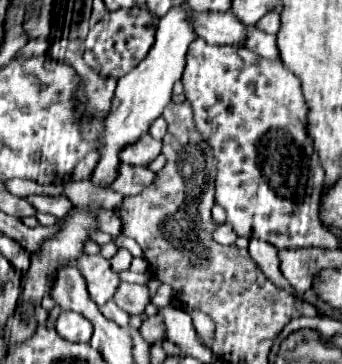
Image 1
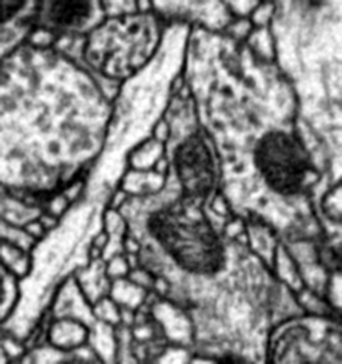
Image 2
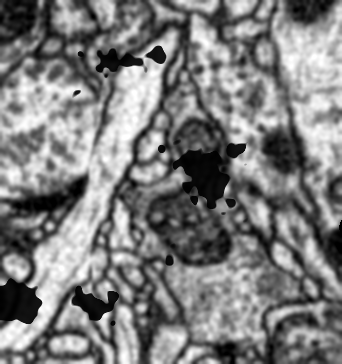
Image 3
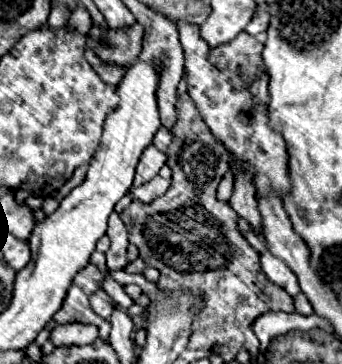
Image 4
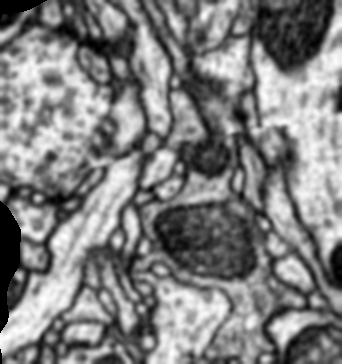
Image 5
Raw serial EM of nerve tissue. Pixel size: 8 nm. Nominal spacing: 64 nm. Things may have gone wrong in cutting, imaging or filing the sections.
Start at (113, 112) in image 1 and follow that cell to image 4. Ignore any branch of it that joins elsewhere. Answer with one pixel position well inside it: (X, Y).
(62, 244)

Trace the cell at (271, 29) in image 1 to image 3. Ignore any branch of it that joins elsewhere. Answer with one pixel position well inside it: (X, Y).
(264, 11)

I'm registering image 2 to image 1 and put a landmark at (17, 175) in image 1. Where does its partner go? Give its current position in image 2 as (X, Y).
(18, 179)

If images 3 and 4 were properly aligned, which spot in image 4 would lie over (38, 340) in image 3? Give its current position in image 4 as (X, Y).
(41, 328)

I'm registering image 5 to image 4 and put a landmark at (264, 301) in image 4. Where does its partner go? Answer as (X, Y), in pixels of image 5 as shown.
(281, 302)

